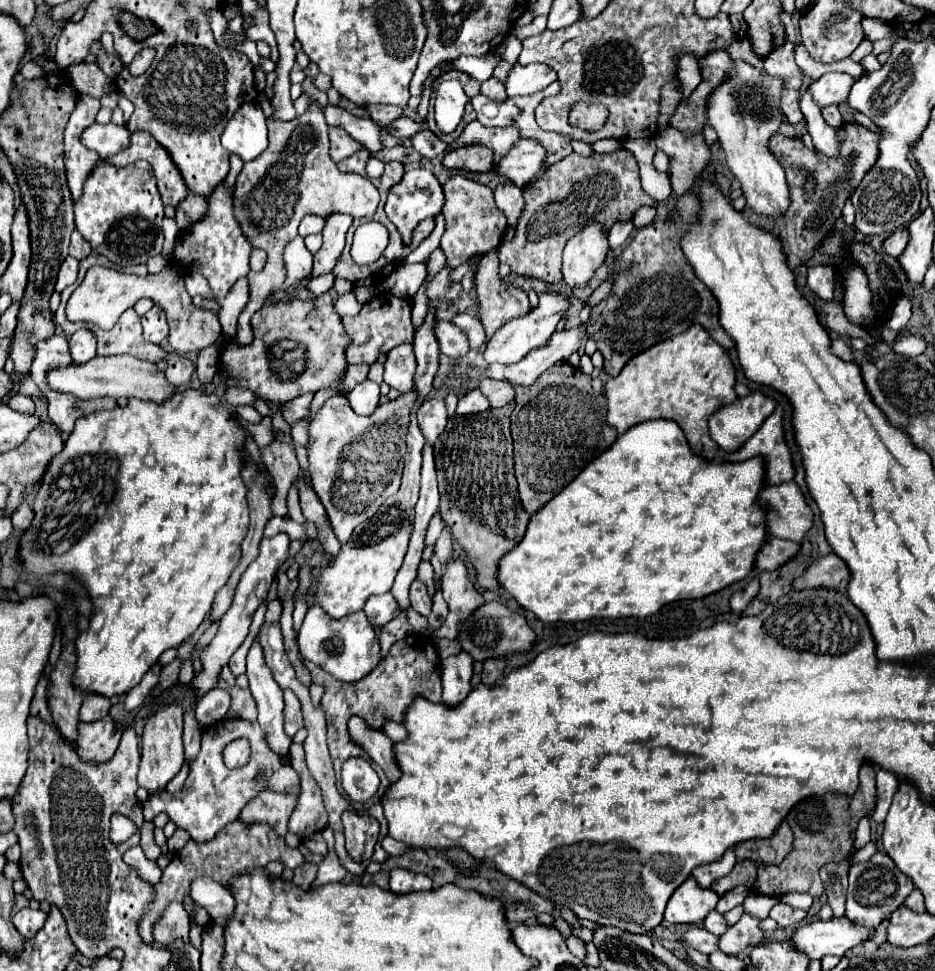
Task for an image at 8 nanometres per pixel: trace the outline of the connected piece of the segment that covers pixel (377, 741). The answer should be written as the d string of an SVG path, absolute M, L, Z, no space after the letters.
M357 716L351 718L349 732L351 736L355 736L355 740L359 740L359 744L363 744L365 752L385 772L385 776L389 778L389 784L401 778L401 770L397 768L397 762L395 762L393 742L387 738L385 732L371 732L371 728L367 728L367 724L363 724L363 720L359 720Z

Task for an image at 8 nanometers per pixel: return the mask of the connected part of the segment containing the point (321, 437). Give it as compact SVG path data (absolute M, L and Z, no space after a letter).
M407 392L407 394L401 394L397 400L381 404L377 408L377 412L363 418L363 416L357 416L355 412L351 412L351 406L347 404L345 396L331 396L315 414L311 414L311 400L307 394L307 396L299 396L291 402L287 402L281 408L281 416L289 426L299 420L309 420L309 426L307 426L309 442L305 446L307 458L309 458L309 468L307 468L305 476L309 476L313 492L319 496L321 504L325 506L331 526L335 530L335 536L341 544L345 544L349 540L349 536L357 524L361 524L363 520L369 520L379 510L383 500L387 500L391 494L395 494L399 490L401 474L403 474L403 456L407 450L405 448L407 420L409 420L409 412L411 412L413 404L415 404L415 392Z

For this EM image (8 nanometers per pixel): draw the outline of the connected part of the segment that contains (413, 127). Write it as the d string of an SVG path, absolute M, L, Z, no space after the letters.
M401 116L401 118L393 120L393 122L391 122L391 126L395 128L395 132L393 132L391 136L393 136L393 138L397 138L397 140L407 140L407 138L411 138L417 130L427 128L427 124L417 122L417 120L411 120L411 118L407 118L407 116Z

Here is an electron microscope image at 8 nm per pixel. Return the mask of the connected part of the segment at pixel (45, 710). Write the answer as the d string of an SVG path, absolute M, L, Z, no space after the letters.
M43 674L35 688L35 694L30 705L30 715L41 717L57 730L57 727L53 724L53 719L51 718L50 710L47 706L47 685L48 680Z

